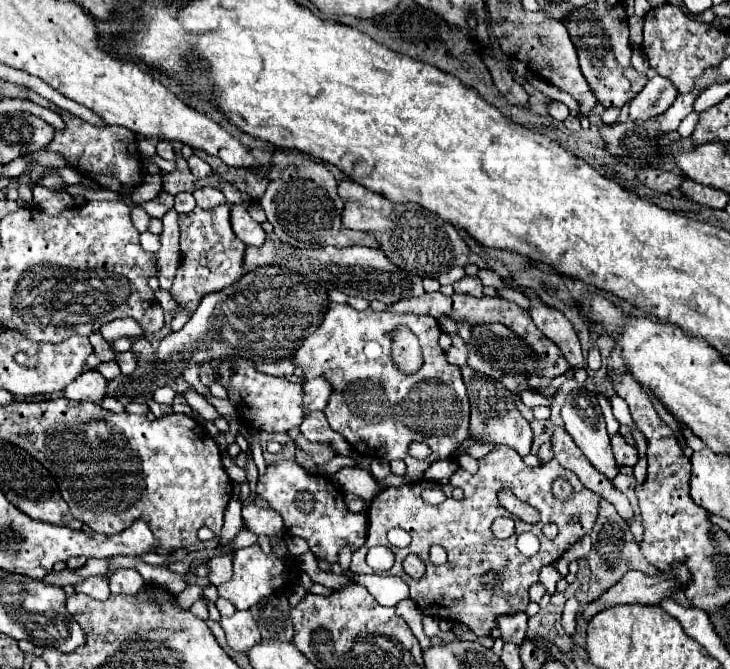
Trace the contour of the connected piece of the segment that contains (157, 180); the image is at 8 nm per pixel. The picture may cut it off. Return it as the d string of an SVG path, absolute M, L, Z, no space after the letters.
M148 174L146 176L146 180L144 180L144 184L138 188L138 192L136 194L132 194L132 196L128 196L130 200L134 200L134 202L146 202L146 200L150 200L150 198L156 198L158 194L160 194L160 190L162 190L162 176L160 174Z

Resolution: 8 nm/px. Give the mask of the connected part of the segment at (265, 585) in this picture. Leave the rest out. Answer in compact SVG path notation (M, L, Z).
M258 544L234 550L232 560L234 560L234 574L230 582L226 582L226 586L220 586L220 590L226 588L226 600L230 600L238 610L248 610L262 598L268 598L276 590L286 588L290 584L290 566L282 562L282 558L278 558L276 552L264 554Z

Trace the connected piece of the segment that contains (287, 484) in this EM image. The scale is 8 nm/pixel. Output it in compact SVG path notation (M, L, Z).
M278 460L266 468L256 482L256 494L268 502L276 512L282 514L286 532L290 536L304 538L310 544L310 550L316 558L326 562L336 562L342 546L350 544L354 550L366 542L368 516L366 512L350 512L344 502L344 492L336 486L334 480L306 472L296 460Z

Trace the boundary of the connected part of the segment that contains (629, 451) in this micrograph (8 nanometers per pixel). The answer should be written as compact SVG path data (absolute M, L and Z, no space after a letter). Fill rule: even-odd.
M620 434L612 436L612 450L614 450L614 458L616 458L618 468L634 466L638 462L638 450L634 446L630 446L626 442L626 438Z

